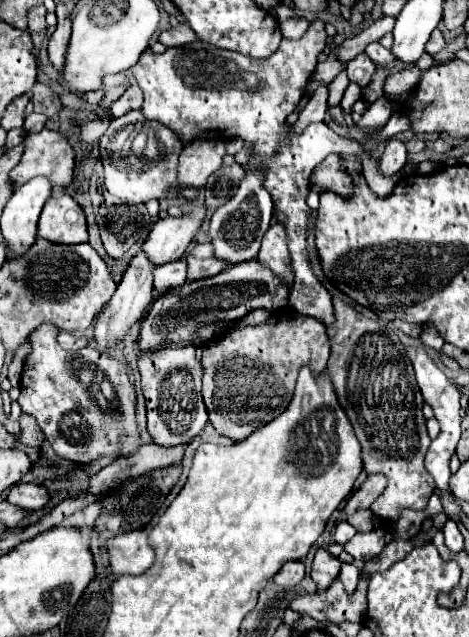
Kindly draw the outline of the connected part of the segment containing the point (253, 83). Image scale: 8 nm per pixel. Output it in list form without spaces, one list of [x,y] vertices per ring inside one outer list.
[[[314,20],[300,40],[284,38],[270,58],[254,60],[206,42],[194,42],[190,46],[168,48],[164,54],[144,52],[130,72],[144,92],[142,114],[148,120],[168,126],[184,144],[194,140],[210,140],[218,134],[220,140],[240,136],[242,140],[252,142],[254,154],[247,166],[251,170],[264,168],[264,188],[272,194],[272,200],[278,206],[278,220],[282,220],[290,230],[290,256],[294,258],[296,274],[294,290],[290,290],[290,306],[296,312],[314,316],[328,326],[330,318],[334,318],[332,296],[312,272],[306,250],[306,230],[312,212],[306,204],[306,196],[310,192],[310,174],[332,152],[358,154],[362,156],[364,178],[370,190],[380,198],[386,198],[394,190],[400,174],[394,174],[396,178],[382,178],[378,174],[378,160],[368,156],[364,144],[338,136],[324,122],[310,124],[310,128],[306,128],[300,136],[288,136],[286,118],[302,100],[304,88],[318,64],[318,54],[326,46],[326,38],[324,22]]]

